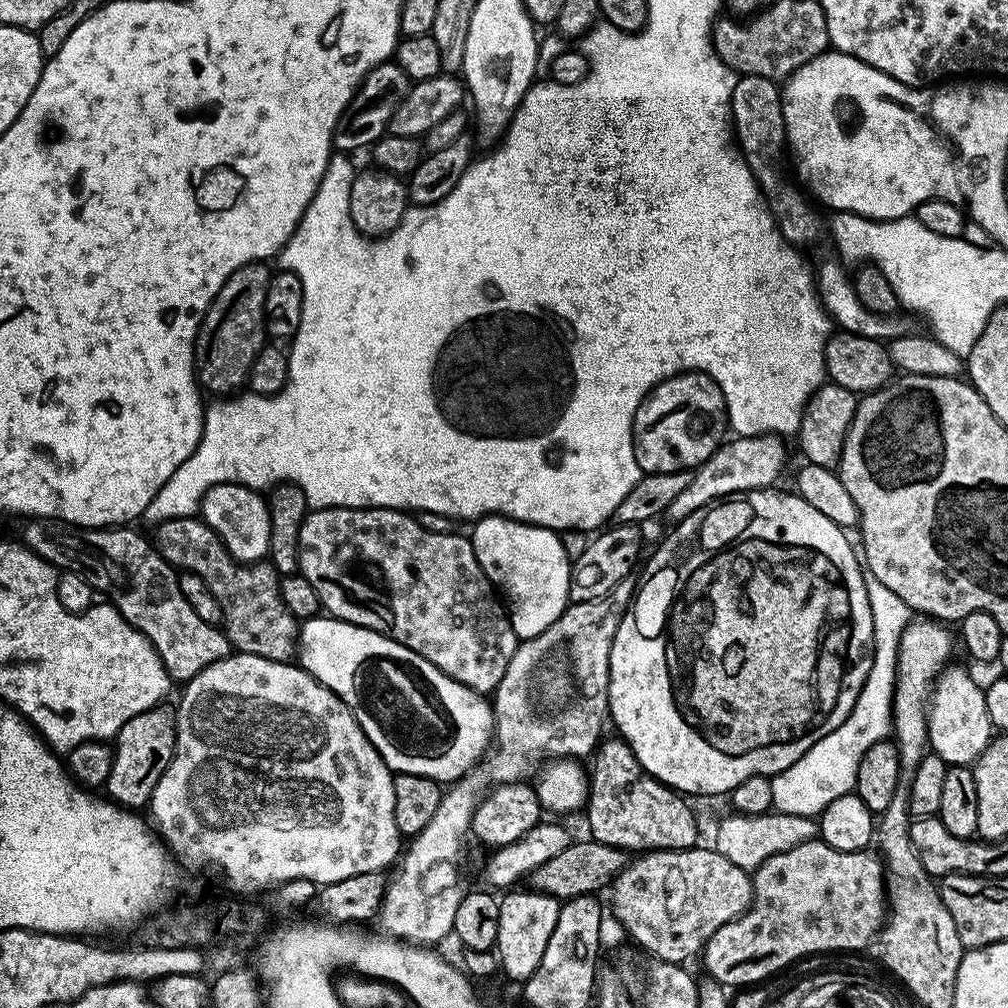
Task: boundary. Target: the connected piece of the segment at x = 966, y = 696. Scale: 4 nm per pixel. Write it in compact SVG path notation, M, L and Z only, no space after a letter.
M945 667L944 671L936 677L931 689L930 703L927 706L929 749L949 766L970 766L984 752L988 741L994 735L994 729L990 722L990 714L986 710L984 688L976 685L975 678L966 669L952 667Z

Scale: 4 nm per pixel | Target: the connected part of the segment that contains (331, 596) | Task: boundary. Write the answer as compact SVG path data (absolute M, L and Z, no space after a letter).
M317 508L309 511L308 517L302 522L302 530L298 534L298 569L299 575L305 576L314 586L314 590L320 599L321 609L329 617L336 617L346 623L366 627L372 632L380 632L383 636L389 636L402 646L414 650L428 659L440 671L444 671L450 678L474 689L481 694L495 693L498 682L506 674L506 666L510 666L510 658L516 653L518 637L512 628L512 617L500 605L501 597L494 591L494 585L488 575L482 570L478 558L474 554L474 546L467 535L455 536L452 532L435 532L432 528L423 528L415 515L399 508Z

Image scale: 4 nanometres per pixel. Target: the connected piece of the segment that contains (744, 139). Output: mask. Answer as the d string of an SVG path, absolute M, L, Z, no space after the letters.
M741 75L732 95L732 126L739 151L747 160L754 178L760 184L761 192L768 200L768 207L776 217L780 233L791 244L805 246L804 244L812 244L819 238L820 216L812 209L813 201L795 183L792 185L790 181L784 180L783 160L786 160L786 141L784 115L780 109L781 99L782 92L777 81L767 80L761 76Z

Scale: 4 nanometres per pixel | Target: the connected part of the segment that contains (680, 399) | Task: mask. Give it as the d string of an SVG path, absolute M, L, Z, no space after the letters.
M679 372L657 384L638 406L632 423L634 458L644 474L695 470L716 453L727 424L728 410L718 382L705 372Z

